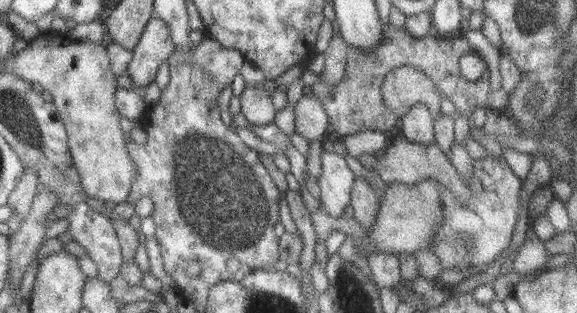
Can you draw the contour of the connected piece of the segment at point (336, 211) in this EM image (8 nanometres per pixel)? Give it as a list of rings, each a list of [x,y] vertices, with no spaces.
[[[321,153],[320,206],[333,218],[341,217],[350,206],[350,196],[357,176],[347,165],[343,155]]]

